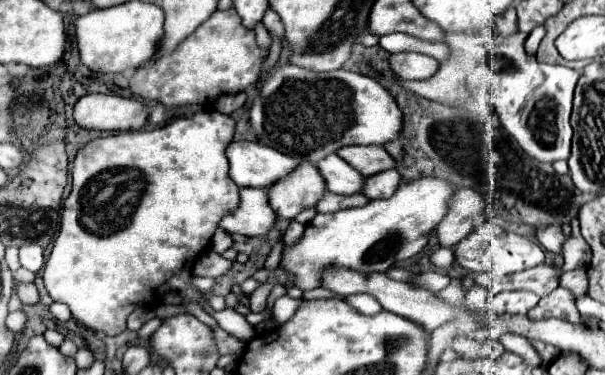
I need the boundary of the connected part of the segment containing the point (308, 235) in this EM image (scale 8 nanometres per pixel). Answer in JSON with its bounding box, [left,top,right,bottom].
[279,178,453,292]

